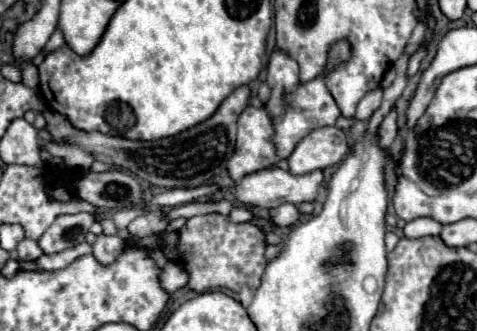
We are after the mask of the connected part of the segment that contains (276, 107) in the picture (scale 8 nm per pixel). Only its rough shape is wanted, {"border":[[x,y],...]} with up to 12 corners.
{"border":[[282,48],[268,62],[266,102],[280,158],[342,116],[324,74],[300,84]]}

